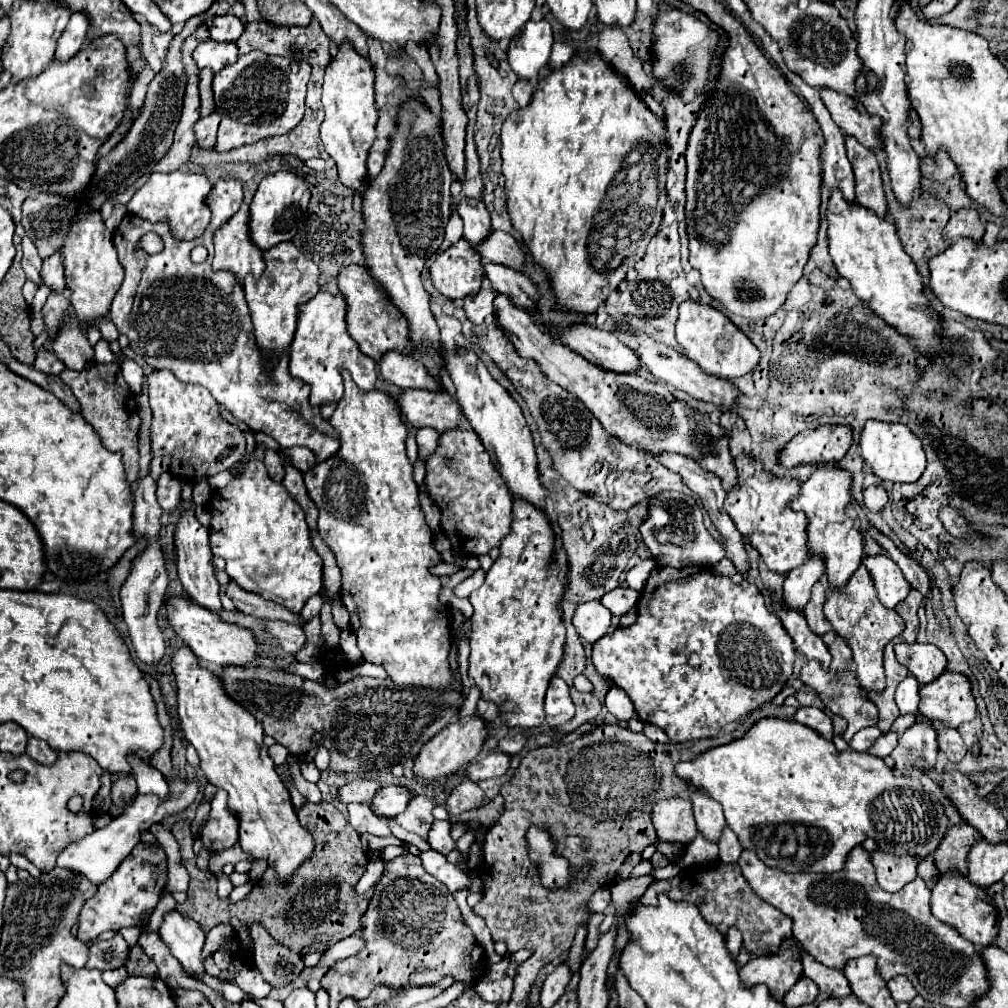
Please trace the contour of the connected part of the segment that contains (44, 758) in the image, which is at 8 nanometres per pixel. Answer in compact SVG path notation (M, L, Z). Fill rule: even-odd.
M29 737L27 741L27 751L25 751L31 759L43 763L43 765L51 765L57 759L57 751L53 751L45 741L37 739L37 737Z

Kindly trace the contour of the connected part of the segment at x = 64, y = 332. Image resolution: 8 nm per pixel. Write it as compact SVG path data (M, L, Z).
M71 313L71 321L65 323L51 345L53 353L59 361L65 363L71 371L83 371L93 363L93 347L87 341L87 335L81 331L75 315Z

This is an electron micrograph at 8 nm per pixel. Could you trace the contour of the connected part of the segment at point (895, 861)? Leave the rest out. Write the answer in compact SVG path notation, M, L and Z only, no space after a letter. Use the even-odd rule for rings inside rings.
M875 849L871 853L871 859L877 871L879 885L891 893L897 893L905 883L915 877L915 867L919 863L915 855L893 855L883 853L881 849Z

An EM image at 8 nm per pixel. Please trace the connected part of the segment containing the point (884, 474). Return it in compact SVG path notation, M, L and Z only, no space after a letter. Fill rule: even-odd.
M869 419L859 437L859 451L865 465L871 467L873 475L889 483L913 483L923 475L927 465L921 439L901 423L885 423L885 421Z

